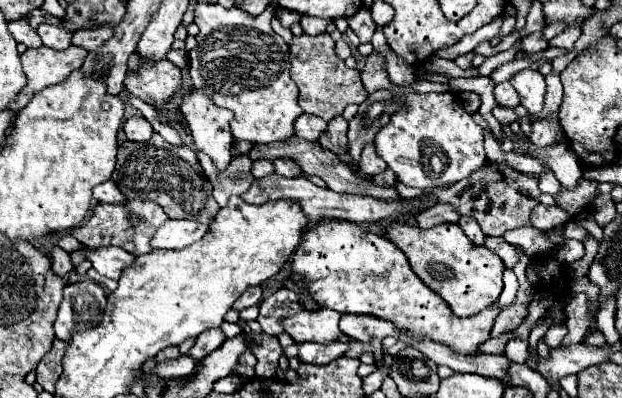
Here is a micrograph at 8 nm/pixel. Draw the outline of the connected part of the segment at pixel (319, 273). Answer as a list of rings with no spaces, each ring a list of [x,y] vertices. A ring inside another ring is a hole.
[[[318,219],[312,225],[308,225],[302,231],[302,241],[292,255],[290,267],[292,267],[292,273],[304,277],[306,289],[310,291],[312,299],[320,307],[328,307],[328,309],[334,309],[340,313],[364,313],[364,315],[386,317],[386,319],[394,321],[396,327],[410,331],[416,339],[430,337],[430,339],[446,343],[454,351],[460,351],[466,355],[474,353],[478,349],[478,345],[490,337],[490,331],[492,331],[492,325],[496,319],[496,311],[498,311],[496,305],[490,305],[486,311],[482,311],[474,317],[462,319],[462,317],[452,315],[446,301],[438,293],[428,289],[412,273],[406,255],[394,243],[390,243],[386,237],[380,237],[376,233],[362,229],[358,223],[346,221],[346,219]]]

